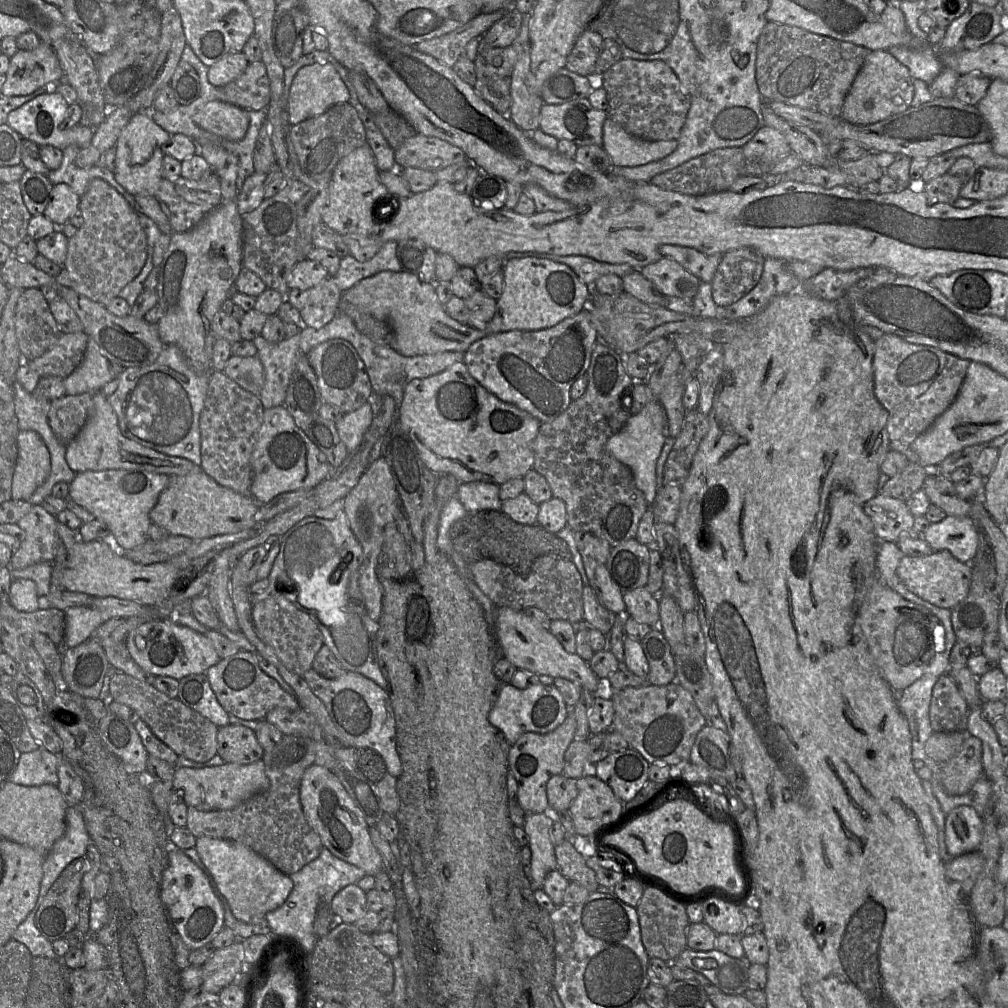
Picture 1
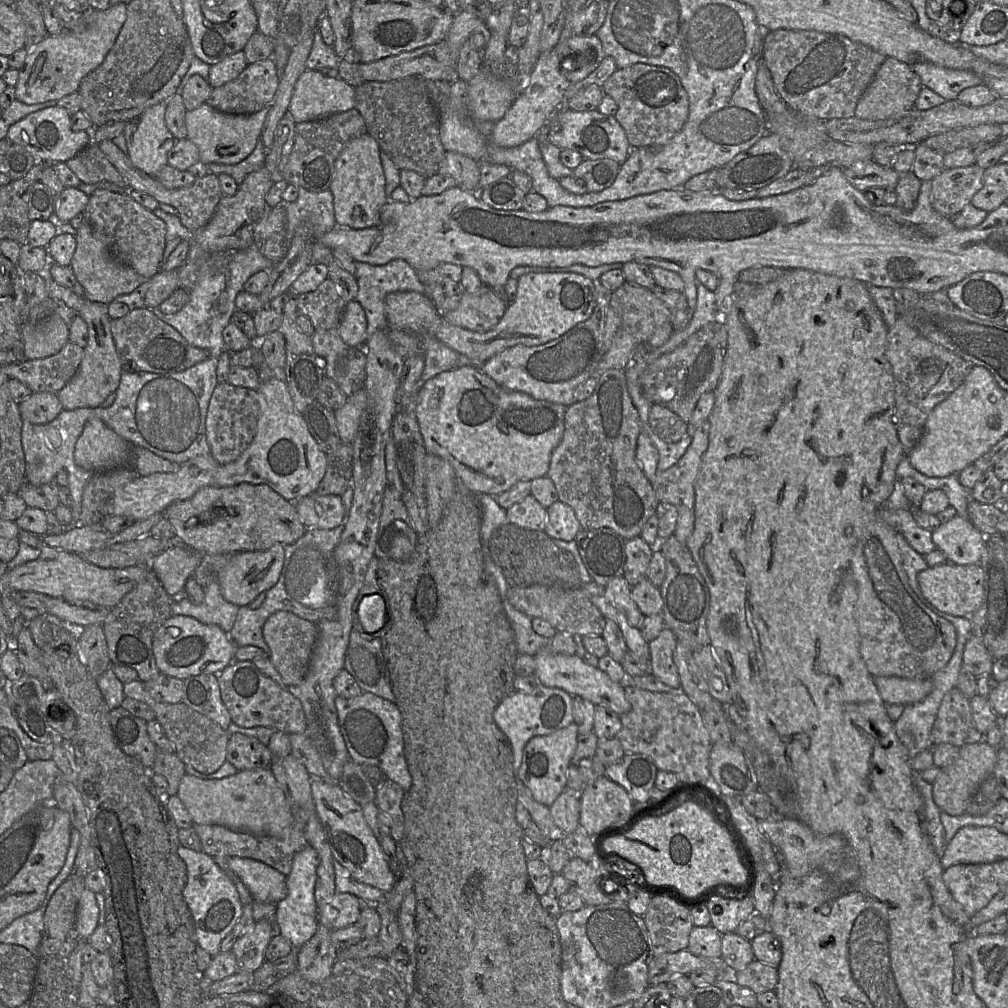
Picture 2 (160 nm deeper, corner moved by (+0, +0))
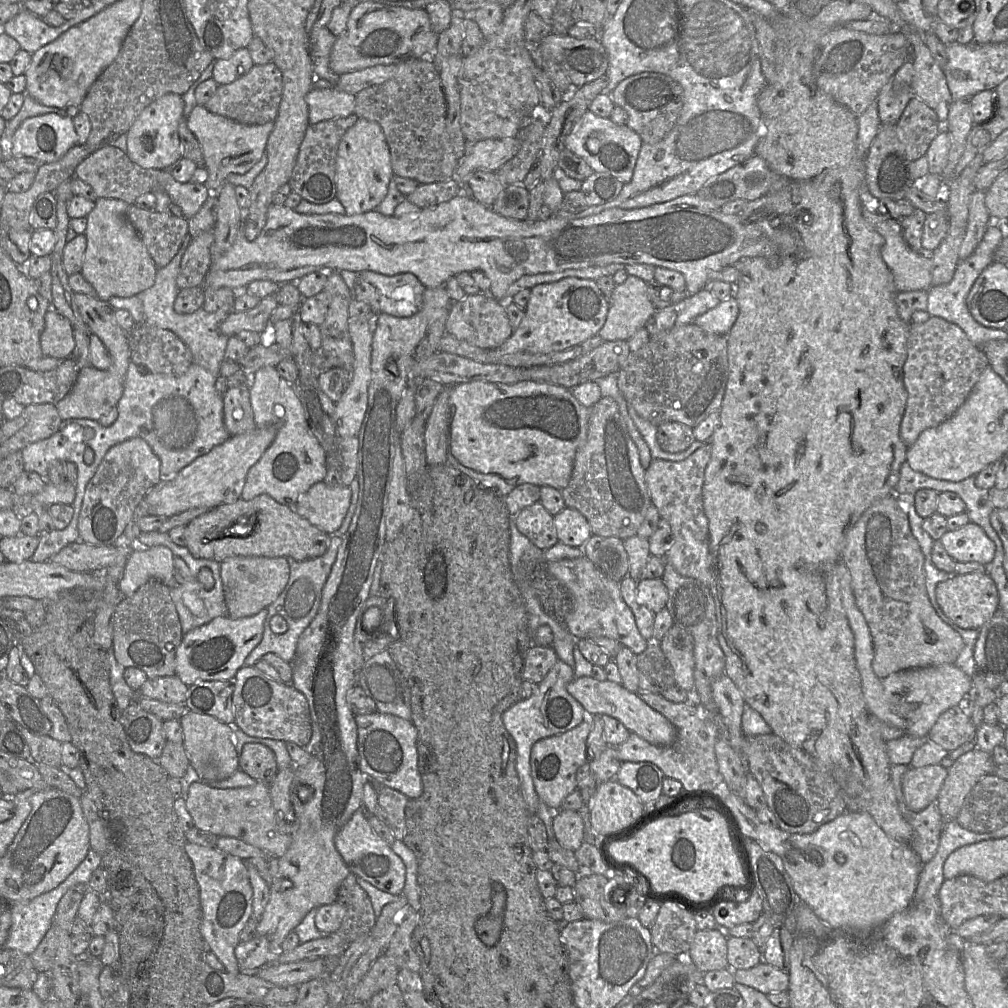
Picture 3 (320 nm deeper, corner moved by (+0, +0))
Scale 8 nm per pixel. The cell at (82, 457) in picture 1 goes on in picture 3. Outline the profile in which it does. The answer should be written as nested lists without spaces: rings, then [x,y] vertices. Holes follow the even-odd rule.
[[[273,366],[257,370],[249,381],[250,402],[256,428],[277,427],[272,444],[249,469],[241,492],[244,500],[267,494],[278,503],[294,508],[298,499],[326,476],[325,450],[310,431],[296,390]]]

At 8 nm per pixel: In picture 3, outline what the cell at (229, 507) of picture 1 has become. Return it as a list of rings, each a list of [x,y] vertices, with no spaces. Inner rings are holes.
[[[267,494],[213,507],[191,520],[185,530],[186,547],[195,558],[219,563],[235,556],[291,557],[305,561],[322,556],[329,547],[330,536],[293,508],[278,503]]]

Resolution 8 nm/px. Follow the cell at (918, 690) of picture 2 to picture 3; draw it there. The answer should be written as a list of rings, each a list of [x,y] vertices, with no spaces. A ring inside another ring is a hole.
[[[842,559],[839,563],[839,579],[842,604],[854,636],[856,666],[860,673],[862,693],[869,713],[888,725],[902,729],[906,734],[919,738],[927,738],[932,726],[943,712],[951,707],[965,704],[971,687],[971,677],[954,664],[942,664],[924,668],[902,670],[890,674],[883,679],[878,678],[872,668],[874,648],[870,630],[863,614],[856,605],[851,587],[851,575],[849,570],[843,564]]]

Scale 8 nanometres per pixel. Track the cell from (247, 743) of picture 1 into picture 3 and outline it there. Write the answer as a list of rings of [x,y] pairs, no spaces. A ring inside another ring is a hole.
[[[249,742],[238,756],[239,769],[257,782],[270,784],[279,771],[274,752],[266,745]]]

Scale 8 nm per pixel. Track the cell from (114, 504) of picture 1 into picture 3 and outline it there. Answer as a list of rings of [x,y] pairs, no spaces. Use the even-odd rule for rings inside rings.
[[[269,425],[250,432],[229,437],[213,447],[207,454],[197,457],[170,479],[161,479],[144,496],[146,513],[156,516],[172,516],[194,508],[213,508],[233,503],[241,497],[249,469],[272,444],[277,427]]]

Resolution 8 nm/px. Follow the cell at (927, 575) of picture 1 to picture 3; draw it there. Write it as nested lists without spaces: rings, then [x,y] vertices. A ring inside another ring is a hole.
[[[987,572],[952,575],[937,584],[936,600],[944,614],[964,629],[980,629],[1000,608],[999,593]]]

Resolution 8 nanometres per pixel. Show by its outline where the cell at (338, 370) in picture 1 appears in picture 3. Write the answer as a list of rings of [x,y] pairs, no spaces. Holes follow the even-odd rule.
[[[338,271],[332,272],[323,291],[329,298],[324,322],[319,326],[321,349],[337,356],[339,367],[351,370],[354,363],[353,345],[348,330],[349,304],[352,294]]]

